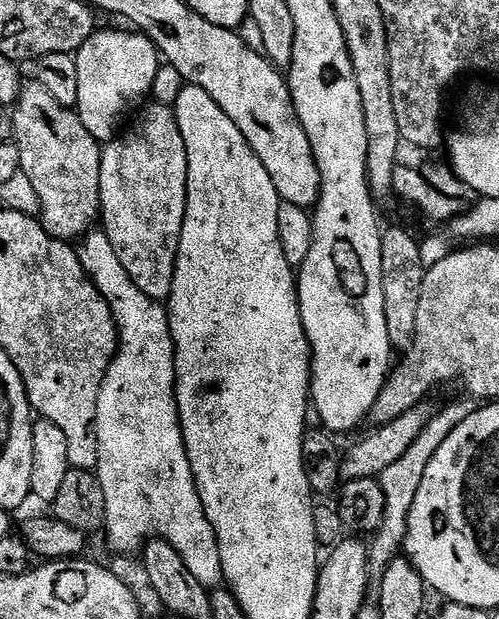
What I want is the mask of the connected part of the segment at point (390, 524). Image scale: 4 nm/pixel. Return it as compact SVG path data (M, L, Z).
M466 399L463 405L450 405L447 409L439 408L412 447L380 476L386 506L384 523L380 523L376 536L371 540L375 541L369 542L368 545L371 578L381 578L382 570L389 567L391 561L399 556L400 550L405 546L408 515L412 511L412 503L416 503L416 491L420 491L424 471L428 471L428 463L432 463L432 455L436 455L436 451L440 451L440 443L444 443L444 439L448 439L448 435L452 435L452 431L456 431L456 427L464 423L464 419L468 419L468 415L472 415L479 408L479 402L474 399Z

